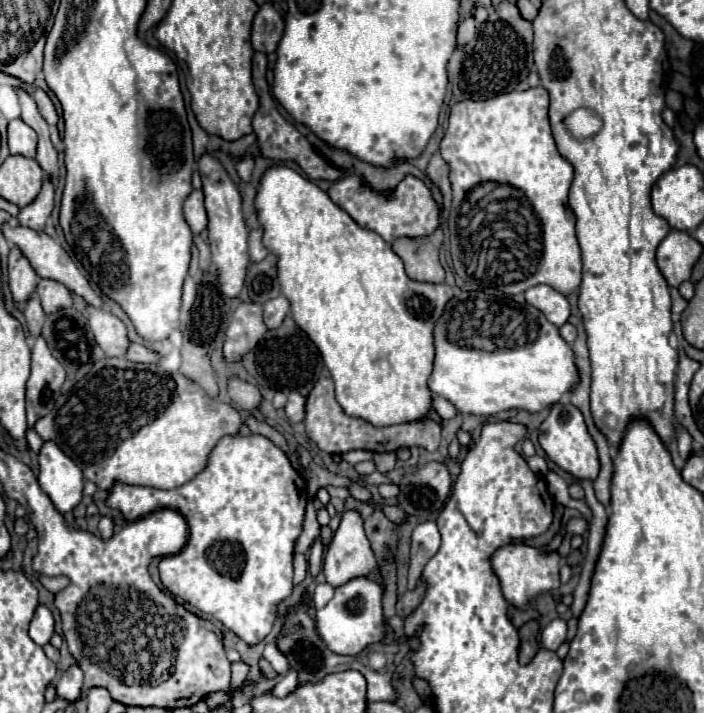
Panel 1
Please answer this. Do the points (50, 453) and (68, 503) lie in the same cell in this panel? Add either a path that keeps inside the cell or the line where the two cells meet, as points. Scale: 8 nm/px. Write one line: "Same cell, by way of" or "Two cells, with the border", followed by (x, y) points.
Same cell, by way of (58, 461), (62, 499)

